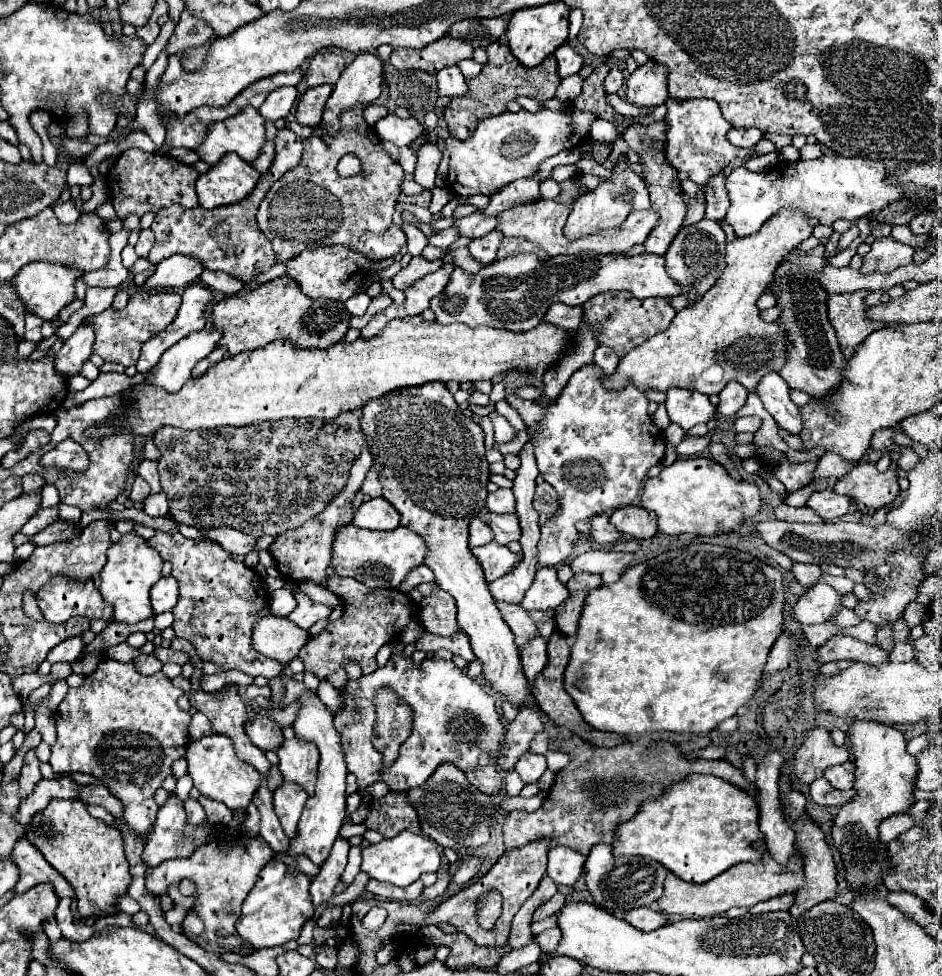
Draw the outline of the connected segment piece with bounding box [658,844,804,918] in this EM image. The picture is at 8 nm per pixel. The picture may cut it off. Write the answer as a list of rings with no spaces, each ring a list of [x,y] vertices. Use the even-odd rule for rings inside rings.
[[[754,844],[758,850],[762,850],[762,862],[756,864],[738,864],[726,870],[726,874],[720,874],[718,878],[712,878],[710,882],[704,882],[702,886],[688,884],[668,872],[664,880],[664,894],[658,898],[658,906],[664,914],[680,914],[688,918],[712,918],[718,914],[724,914],[726,910],[734,906],[744,906],[750,908],[766,898],[774,898],[778,894],[788,894],[792,890],[798,890],[802,886],[802,862],[800,856],[794,854],[786,866],[778,866],[772,858],[770,852],[766,850],[764,844]]]

